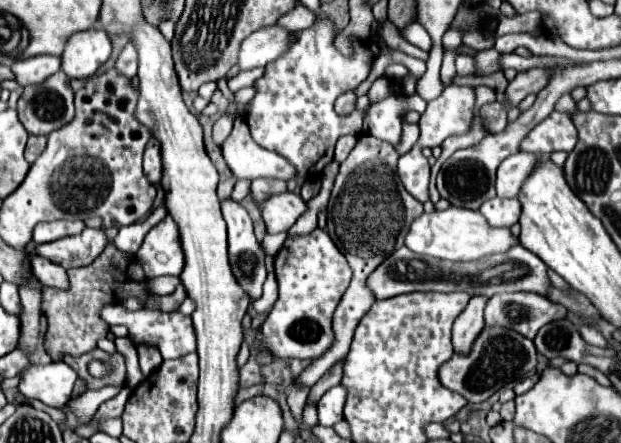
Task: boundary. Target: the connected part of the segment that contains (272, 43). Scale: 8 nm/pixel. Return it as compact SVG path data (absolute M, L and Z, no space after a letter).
M273 24L259 28L251 36L247 36L239 48L237 66L241 70L251 70L259 66L267 66L269 62L277 60L289 46L291 32Z

